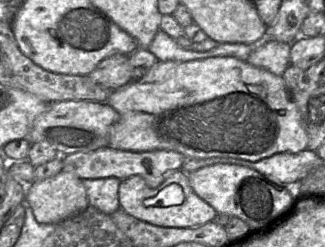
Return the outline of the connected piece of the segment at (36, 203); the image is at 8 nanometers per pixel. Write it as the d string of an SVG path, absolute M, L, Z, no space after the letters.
M66 171L27 185L25 203L39 223L47 224L58 224L89 206L83 180Z

